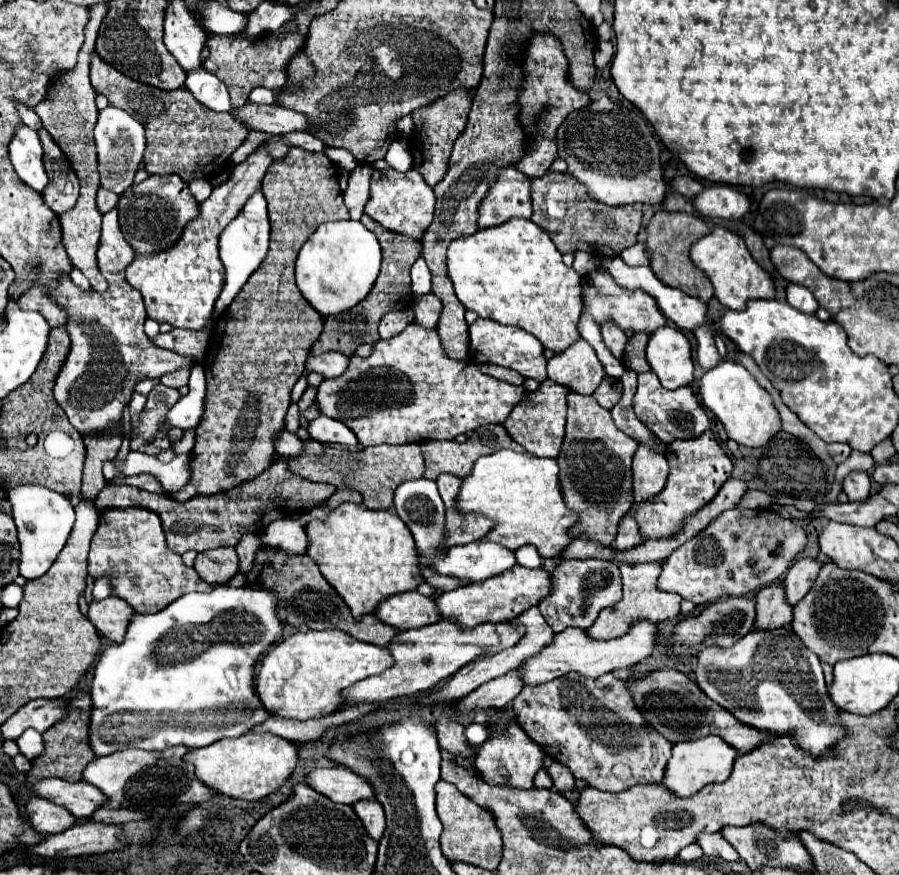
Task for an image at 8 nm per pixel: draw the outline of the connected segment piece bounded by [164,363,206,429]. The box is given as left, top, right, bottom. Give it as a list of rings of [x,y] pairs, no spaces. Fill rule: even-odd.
[[[196,363],[192,367],[188,395],[180,397],[180,401],[168,409],[168,413],[164,415],[166,423],[170,423],[170,427],[178,427],[178,429],[198,427],[202,413],[204,413],[204,391],[206,391],[204,369],[202,369],[202,365]]]

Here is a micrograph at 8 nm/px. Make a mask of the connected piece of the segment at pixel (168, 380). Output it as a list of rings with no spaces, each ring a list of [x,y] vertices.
[[[180,367],[180,371],[172,371],[168,375],[162,375],[160,377],[160,383],[164,383],[166,387],[182,387],[188,383],[188,375],[190,375],[190,367]]]

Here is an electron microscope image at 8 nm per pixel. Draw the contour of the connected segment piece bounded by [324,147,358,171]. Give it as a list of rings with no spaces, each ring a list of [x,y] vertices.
[[[328,147],[328,151],[324,151],[324,153],[328,155],[330,161],[334,161],[338,167],[342,167],[342,169],[346,169],[346,171],[352,171],[352,169],[358,165],[358,161],[354,159],[354,155],[348,153],[346,149],[330,149],[330,147]]]

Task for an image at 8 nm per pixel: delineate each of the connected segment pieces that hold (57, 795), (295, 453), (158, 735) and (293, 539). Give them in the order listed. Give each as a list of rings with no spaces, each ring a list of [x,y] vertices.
[[[48,777],[48,779],[38,779],[34,783],[26,781],[26,787],[34,795],[44,797],[56,805],[62,805],[74,817],[84,817],[84,819],[90,817],[106,801],[100,789],[82,781],[70,783],[58,777]]]
[[[286,429],[276,439],[276,453],[284,457],[300,457],[302,455],[302,439],[294,433],[288,433]]]
[[[214,587],[210,593],[188,593],[182,595],[180,599],[172,601],[168,607],[164,607],[158,613],[132,613],[126,637],[122,643],[110,643],[104,647],[104,651],[100,653],[96,665],[94,665],[94,679],[92,679],[92,689],[90,689],[90,697],[92,697],[92,715],[90,715],[90,749],[94,751],[94,755],[108,755],[108,753],[116,753],[122,749],[144,749],[144,751],[164,751],[168,747],[174,745],[184,745],[186,749],[200,749],[200,747],[208,747],[210,743],[224,739],[224,737],[240,737],[244,733],[250,731],[250,727],[254,727],[256,723],[264,721],[268,717],[266,709],[262,707],[260,699],[254,693],[252,687],[252,669],[256,659],[266,653],[268,645],[276,643],[282,635],[282,627],[284,623],[280,623],[280,619],[276,617],[276,597],[268,591],[260,591],[260,589],[250,589],[250,587]]]
[[[320,507],[320,509],[312,509],[310,513],[278,519],[276,523],[270,523],[264,529],[264,533],[260,533],[262,545],[288,551],[290,555],[302,555],[306,553],[306,547],[308,547],[304,527],[308,525],[308,521],[324,519],[326,515],[328,515],[328,509]]]

